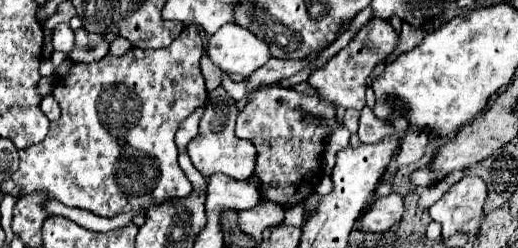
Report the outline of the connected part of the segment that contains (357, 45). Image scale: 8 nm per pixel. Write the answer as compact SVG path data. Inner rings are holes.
M374 17L354 35L354 39L340 53L336 53L332 59L328 59L322 67L314 69L306 83L314 89L314 95L332 103L334 107L362 111L364 109L364 91L368 87L366 81L368 81L372 69L378 63L386 61L396 51L398 41L400 41L400 35L394 31L394 27L388 21Z

